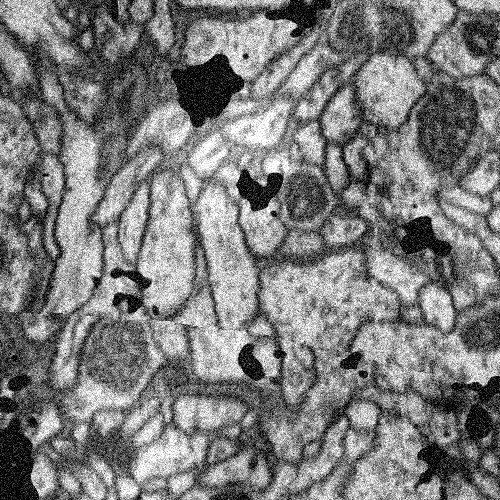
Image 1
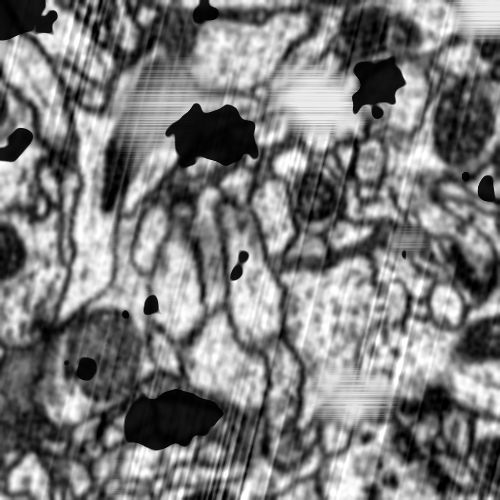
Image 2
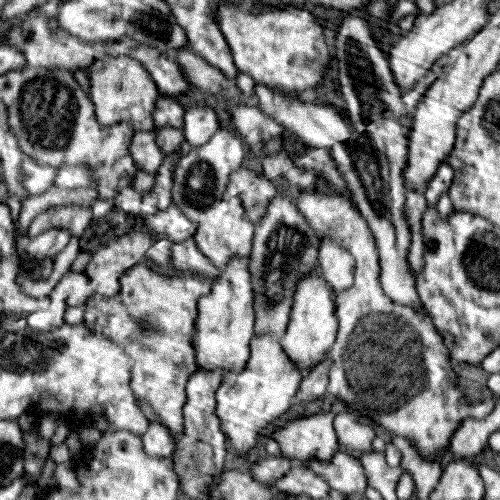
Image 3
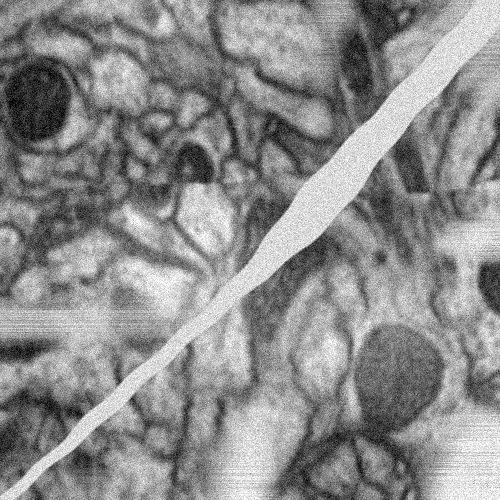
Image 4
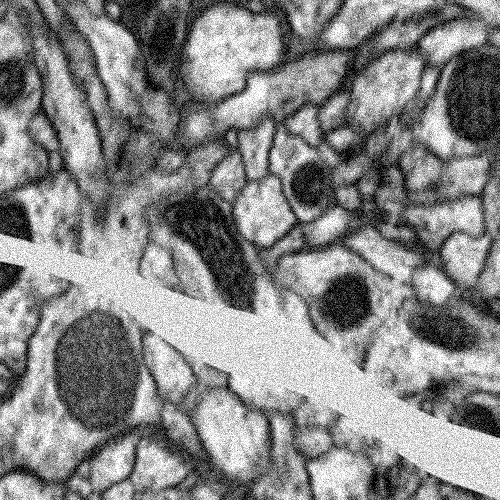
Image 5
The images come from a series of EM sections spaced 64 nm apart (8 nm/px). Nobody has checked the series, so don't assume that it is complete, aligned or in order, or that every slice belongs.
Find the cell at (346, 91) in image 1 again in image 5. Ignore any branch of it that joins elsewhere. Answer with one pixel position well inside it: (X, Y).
(335, 114)

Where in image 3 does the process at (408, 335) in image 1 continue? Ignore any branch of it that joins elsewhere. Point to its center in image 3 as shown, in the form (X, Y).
(83, 373)

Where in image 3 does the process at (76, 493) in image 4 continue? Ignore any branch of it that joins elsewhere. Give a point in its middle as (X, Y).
(63, 475)

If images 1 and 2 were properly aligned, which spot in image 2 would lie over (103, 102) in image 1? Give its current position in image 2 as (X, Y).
(117, 104)

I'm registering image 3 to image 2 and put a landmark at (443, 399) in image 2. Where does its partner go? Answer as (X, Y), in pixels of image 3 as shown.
(44, 408)

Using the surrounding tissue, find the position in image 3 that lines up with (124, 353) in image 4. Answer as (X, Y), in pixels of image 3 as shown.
(137, 364)

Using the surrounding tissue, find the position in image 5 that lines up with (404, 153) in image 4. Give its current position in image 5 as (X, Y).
(134, 127)

